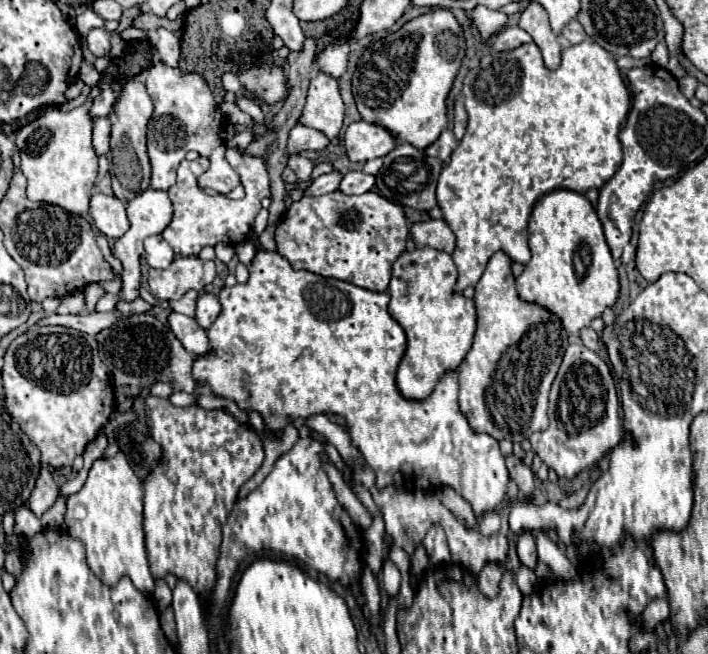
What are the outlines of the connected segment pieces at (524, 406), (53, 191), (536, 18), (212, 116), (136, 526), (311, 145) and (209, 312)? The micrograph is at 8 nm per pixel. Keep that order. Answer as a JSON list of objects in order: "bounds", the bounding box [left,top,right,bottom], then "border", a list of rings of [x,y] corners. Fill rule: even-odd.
[{"bounds":[458,251,568,443],"border":[[[498,251],[490,257],[484,275],[476,283],[474,305],[478,315],[476,337],[466,359],[458,367],[460,377],[460,411],[468,419],[474,433],[488,433],[496,441],[510,439],[512,443],[522,443],[536,431],[548,427],[548,393],[550,385],[562,363],[562,355],[568,347],[568,333],[560,319],[542,309],[536,303],[526,303],[518,297],[514,287],[514,275],[510,269],[510,259],[506,253]]]},{"bounds":[16,60,101,217],"border":[[[84,60],[78,78],[91,88],[88,101],[82,107],[76,107],[68,113],[56,109],[48,111],[38,119],[34,119],[32,123],[24,125],[16,133],[16,147],[20,149],[20,157],[22,157],[20,169],[28,179],[28,191],[26,191],[28,199],[60,205],[62,209],[84,217],[88,213],[90,191],[94,187],[96,171],[98,171],[98,157],[92,147],[92,119],[88,115],[88,109],[92,99],[96,99],[100,94],[101,74],[93,64]]]},{"bounds":[520,1,560,69],"border":[[[532,1],[522,13],[520,13],[520,23],[522,29],[526,29],[526,33],[530,33],[530,37],[534,39],[534,43],[540,47],[542,57],[544,57],[544,65],[548,69],[556,69],[560,65],[560,43],[558,37],[552,33],[550,23],[548,23],[548,13],[544,11],[544,7],[536,1]]]},{"bounds":[146,59,238,195],"border":[[[156,59],[154,65],[146,71],[146,87],[154,101],[154,115],[148,121],[148,157],[152,165],[152,189],[168,191],[174,185],[176,167],[186,157],[188,151],[198,151],[210,159],[208,171],[202,173],[202,189],[214,189],[222,195],[230,193],[238,183],[236,171],[224,159],[226,143],[222,141],[220,127],[224,115],[214,103],[214,97],[206,81],[196,73],[184,73],[178,67],[168,67],[164,61]]]},{"bounds":[64,453,154,595],"border":[[[124,453],[100,457],[92,463],[84,487],[76,495],[66,497],[64,525],[70,537],[84,543],[86,561],[104,585],[114,587],[122,575],[128,575],[136,589],[150,595],[154,591],[154,577],[150,575],[144,547],[142,497],[142,485]]]},{"bounds":[288,125,330,153],"border":[[[294,125],[294,129],[290,129],[290,137],[288,137],[288,151],[290,153],[298,153],[304,149],[310,151],[318,151],[330,145],[330,139],[324,137],[324,133],[304,127],[304,125]]]},{"bounds":[196,293,220,329],"border":[[[204,293],[198,297],[198,303],[196,303],[196,323],[202,327],[202,329],[210,329],[210,325],[216,321],[218,313],[220,313],[220,303],[218,303],[218,297],[214,293]]]}]

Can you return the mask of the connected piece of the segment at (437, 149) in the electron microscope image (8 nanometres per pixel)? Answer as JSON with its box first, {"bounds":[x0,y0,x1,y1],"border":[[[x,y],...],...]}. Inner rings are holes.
{"bounds":[426,129,458,163],"border":[[[446,129],[446,131],[442,131],[442,135],[438,137],[438,141],[434,141],[434,143],[426,149],[426,155],[428,155],[428,157],[438,157],[440,161],[448,163],[452,151],[456,149],[456,145],[458,145],[458,141],[456,141],[454,133]]]}

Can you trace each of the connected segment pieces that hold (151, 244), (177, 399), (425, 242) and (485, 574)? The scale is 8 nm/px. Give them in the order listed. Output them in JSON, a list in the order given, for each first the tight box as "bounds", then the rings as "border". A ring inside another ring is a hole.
[{"bounds":[144,235,174,269],"border":[[[154,235],[144,241],[144,259],[154,269],[166,269],[174,259],[174,251],[160,235]]]},{"bounds":[168,391,196,407],"border":[[[176,391],[170,399],[168,399],[172,405],[176,407],[188,407],[196,401],[196,393],[184,393],[184,391]]]},{"bounds":[410,221,456,253],"border":[[[424,221],[424,223],[414,223],[410,229],[410,237],[418,249],[422,247],[432,247],[444,253],[452,253],[456,247],[456,237],[452,229],[446,225],[446,221]]]},{"bounds":[478,563,502,597],"border":[[[490,563],[482,569],[482,573],[478,575],[478,589],[482,589],[482,593],[486,597],[494,597],[498,593],[498,583],[502,579],[502,571],[496,563]]]}]

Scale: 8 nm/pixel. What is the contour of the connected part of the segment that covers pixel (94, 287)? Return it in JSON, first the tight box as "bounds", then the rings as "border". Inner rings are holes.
{"bounds":[86,283,106,311],"border":[[[92,283],[92,285],[86,287],[86,307],[88,307],[88,311],[94,311],[94,305],[96,305],[96,301],[98,301],[102,295],[106,295],[106,291],[104,291],[102,285]]]}

